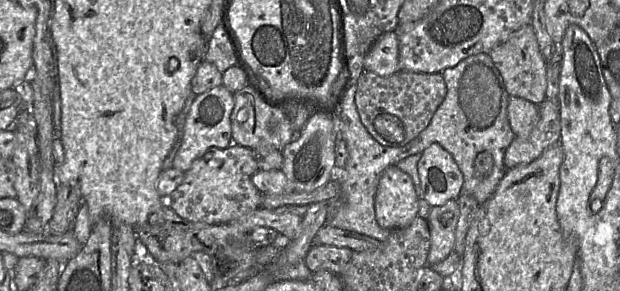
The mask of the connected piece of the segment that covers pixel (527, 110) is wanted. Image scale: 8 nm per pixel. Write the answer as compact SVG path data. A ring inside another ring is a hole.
M509 97L507 114L515 137L527 137L539 120L539 105L526 99Z

